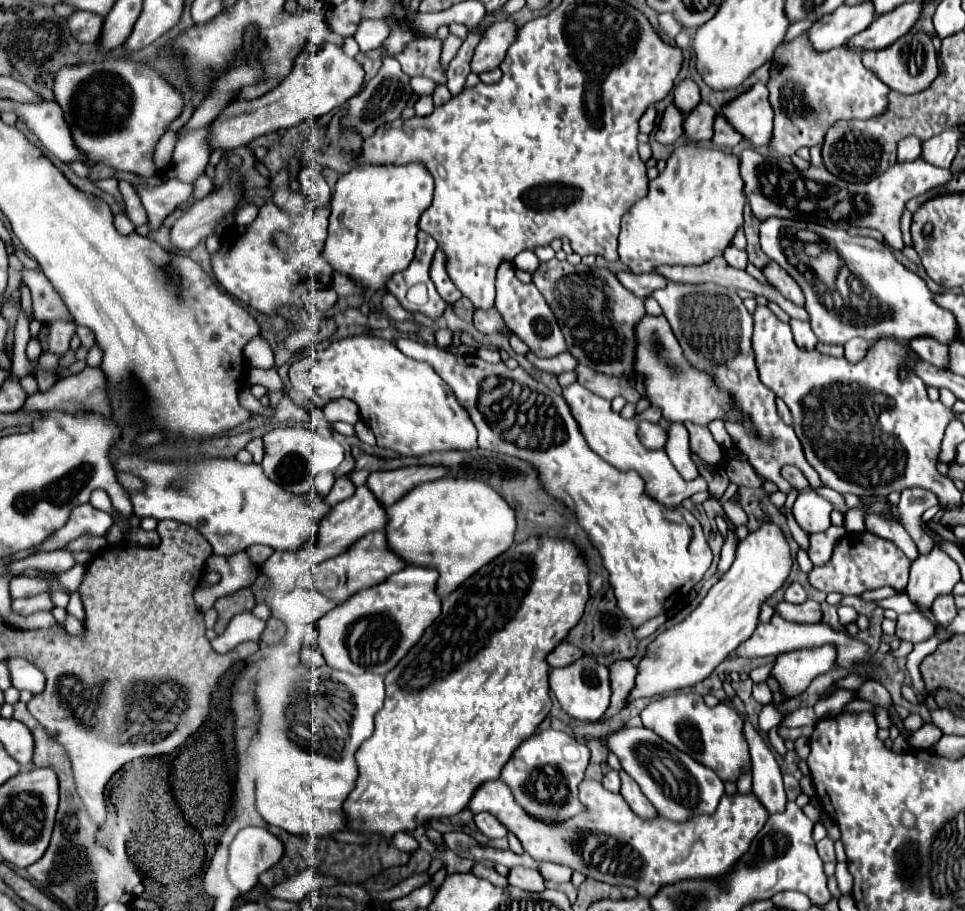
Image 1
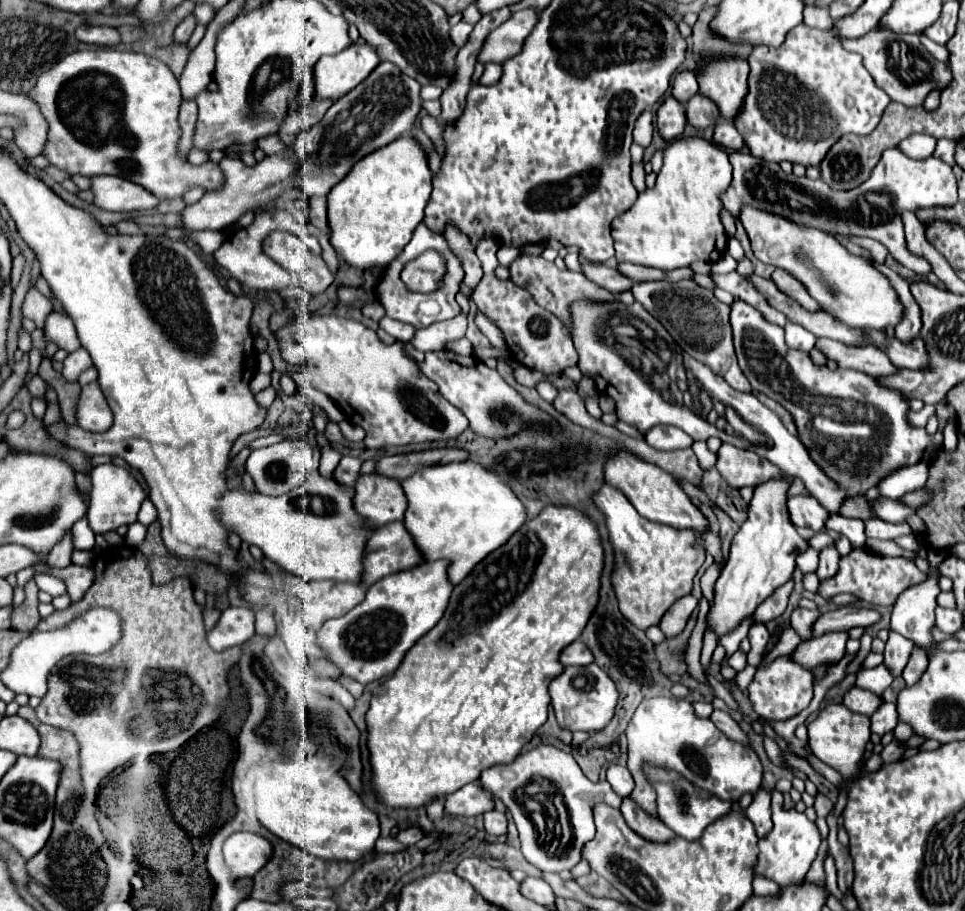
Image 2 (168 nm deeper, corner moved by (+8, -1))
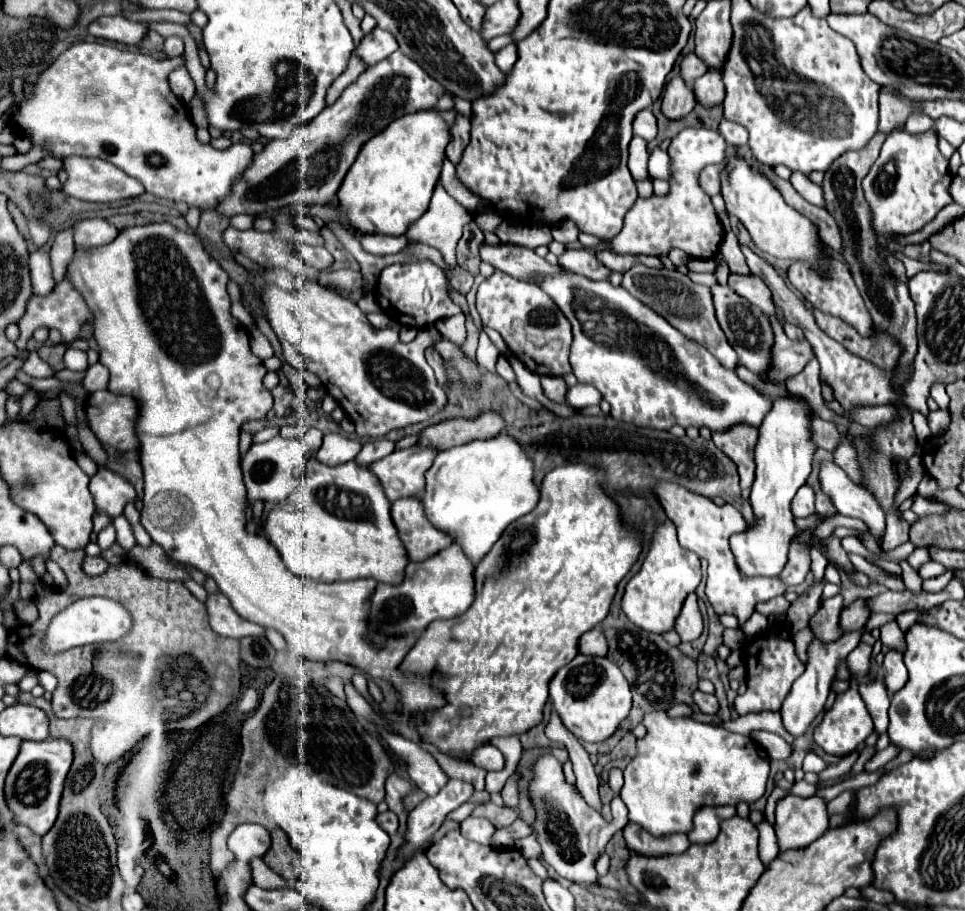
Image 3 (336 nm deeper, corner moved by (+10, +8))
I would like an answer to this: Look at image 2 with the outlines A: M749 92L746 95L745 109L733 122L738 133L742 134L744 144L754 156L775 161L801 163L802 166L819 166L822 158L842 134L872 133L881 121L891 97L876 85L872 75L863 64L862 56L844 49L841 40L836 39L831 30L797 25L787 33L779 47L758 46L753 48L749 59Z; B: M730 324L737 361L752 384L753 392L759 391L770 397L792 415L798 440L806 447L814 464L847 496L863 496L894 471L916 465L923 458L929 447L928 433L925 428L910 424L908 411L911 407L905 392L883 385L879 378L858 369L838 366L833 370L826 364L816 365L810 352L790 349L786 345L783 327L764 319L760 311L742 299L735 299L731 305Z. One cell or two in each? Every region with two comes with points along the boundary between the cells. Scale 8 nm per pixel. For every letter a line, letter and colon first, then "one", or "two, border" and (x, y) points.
A: one
B: one

